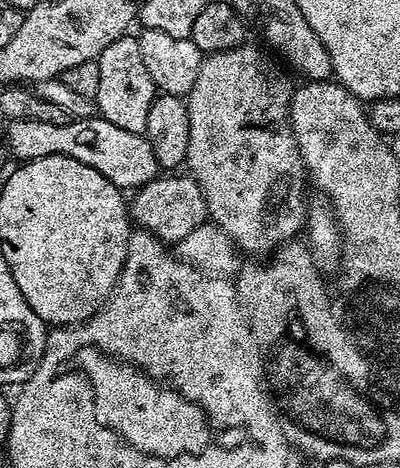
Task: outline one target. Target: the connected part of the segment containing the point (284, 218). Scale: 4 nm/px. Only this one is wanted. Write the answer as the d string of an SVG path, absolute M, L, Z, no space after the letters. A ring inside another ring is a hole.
M242 45L202 58L199 77L195 77L195 85L187 96L191 141L187 143L184 166L207 201L209 219L219 224L242 252L265 257L282 243L296 240L306 226L307 168L289 120L289 106L295 90L295 83L289 80L290 72L272 54L264 55L259 48L249 46Z

